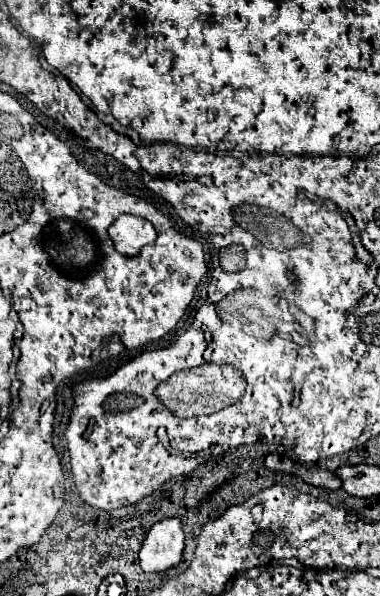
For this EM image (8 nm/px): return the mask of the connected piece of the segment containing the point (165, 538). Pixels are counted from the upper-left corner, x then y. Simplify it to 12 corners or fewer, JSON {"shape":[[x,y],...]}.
{"shape":[[179,519],[155,523],[139,551],[145,573],[175,567],[183,555]]}

